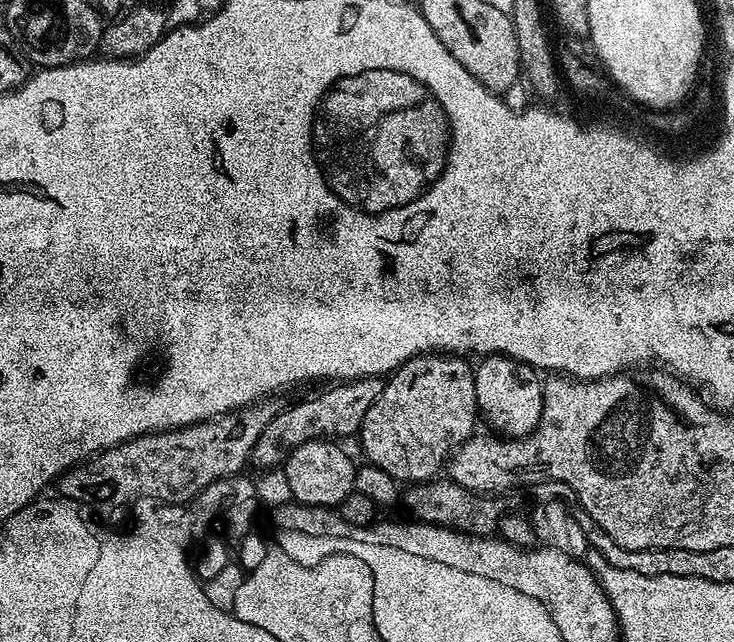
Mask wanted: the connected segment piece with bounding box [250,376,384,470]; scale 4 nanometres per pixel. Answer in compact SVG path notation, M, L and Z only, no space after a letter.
M367 376L357 380L336 382L325 388L328 388L325 392L320 392L317 396L310 397L309 400L300 400L293 408L281 407L280 413L269 422L266 430L262 430L258 442L255 443L255 448L250 457L253 465L258 465L258 468L262 470L279 467L287 460L287 454L298 447L299 444L305 444L311 440L340 438L336 436L355 437L360 431L360 423L366 414L366 410L370 410L370 406L374 406L374 402L378 398L378 394L382 394L384 380L379 376Z

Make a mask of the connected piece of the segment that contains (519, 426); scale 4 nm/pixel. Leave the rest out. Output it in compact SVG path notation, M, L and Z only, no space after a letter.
M492 353L475 365L475 400L477 411L506 438L520 439L536 431L544 405L543 381L539 373L528 364L511 359L503 353Z

